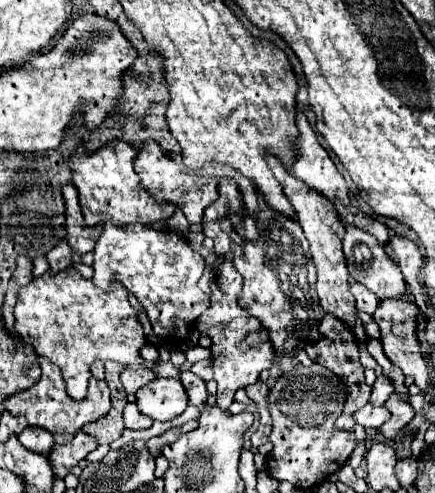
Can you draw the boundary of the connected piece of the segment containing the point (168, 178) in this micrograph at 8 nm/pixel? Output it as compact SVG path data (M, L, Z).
M147 141L143 147L139 147L135 157L135 171L139 179L143 181L143 187L151 191L155 197L159 197L163 203L171 201L179 209L183 209L189 223L201 223L203 211L207 205L211 205L217 199L217 179L215 177L195 177L193 173L185 173L157 143Z

